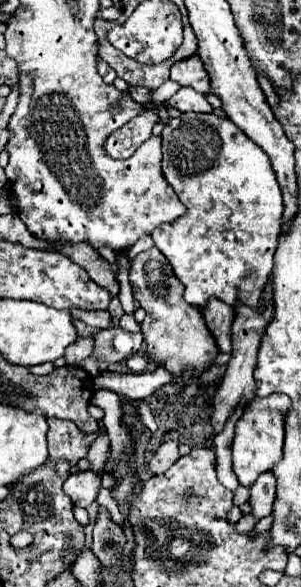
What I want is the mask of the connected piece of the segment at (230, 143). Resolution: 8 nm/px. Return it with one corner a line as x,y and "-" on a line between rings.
185,112
171,118
163,128
163,176
175,190
187,212
175,222
161,224
151,232
155,246
173,266
173,274
185,286
185,300
195,308
205,308
209,298
219,298
229,306
239,302
255,308
273,270
273,254
281,234
283,198
267,154
251,142
229,118
215,114

